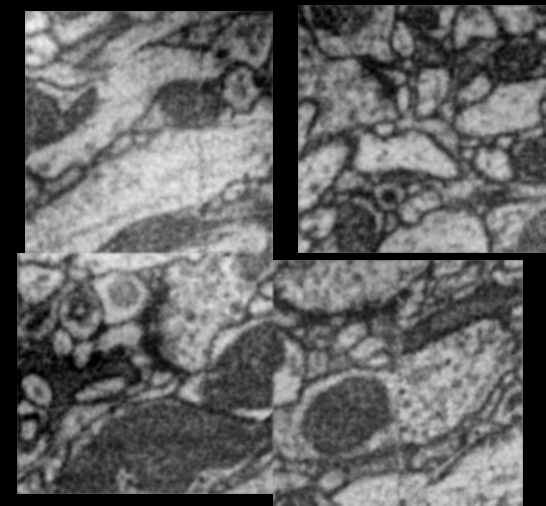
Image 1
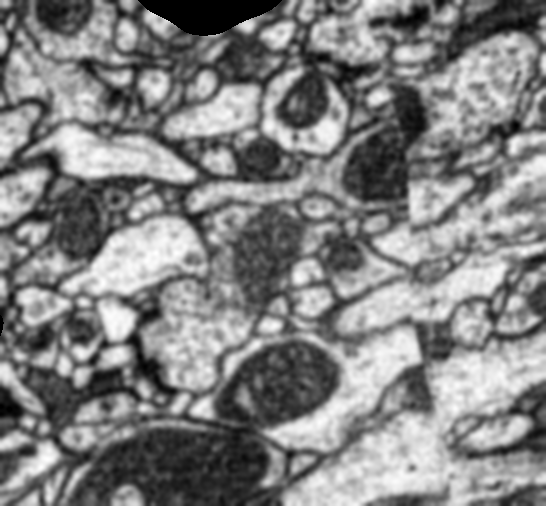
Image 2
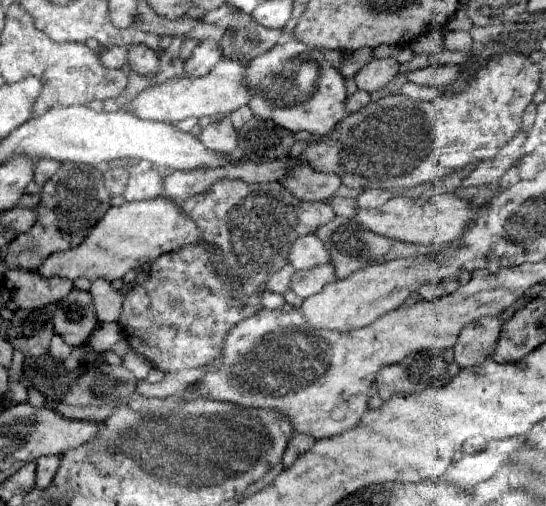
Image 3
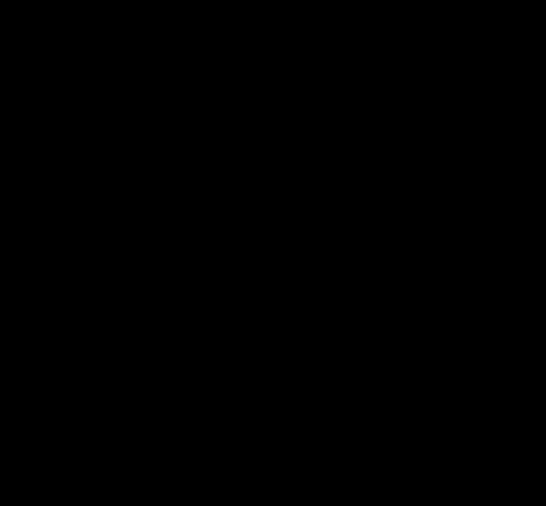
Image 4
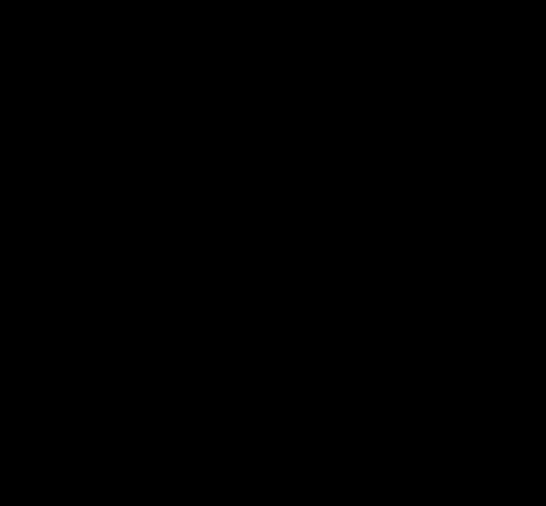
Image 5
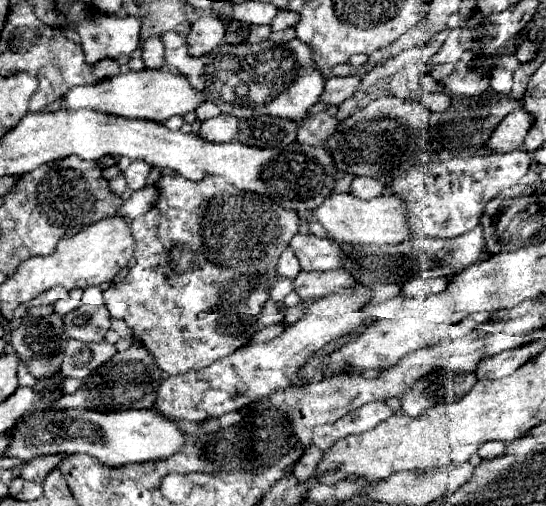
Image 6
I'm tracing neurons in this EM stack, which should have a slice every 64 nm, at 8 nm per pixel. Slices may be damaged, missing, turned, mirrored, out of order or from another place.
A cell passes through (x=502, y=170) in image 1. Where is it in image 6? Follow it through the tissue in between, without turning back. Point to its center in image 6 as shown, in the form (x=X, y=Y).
(x=224, y=129)

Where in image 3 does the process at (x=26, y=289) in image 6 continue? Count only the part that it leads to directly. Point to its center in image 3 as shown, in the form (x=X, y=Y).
(x=132, y=235)

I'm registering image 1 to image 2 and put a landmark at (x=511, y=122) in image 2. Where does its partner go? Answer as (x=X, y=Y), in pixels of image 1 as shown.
(x=479, y=416)

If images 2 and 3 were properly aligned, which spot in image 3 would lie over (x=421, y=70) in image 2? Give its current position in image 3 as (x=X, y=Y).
(x=426, y=91)

